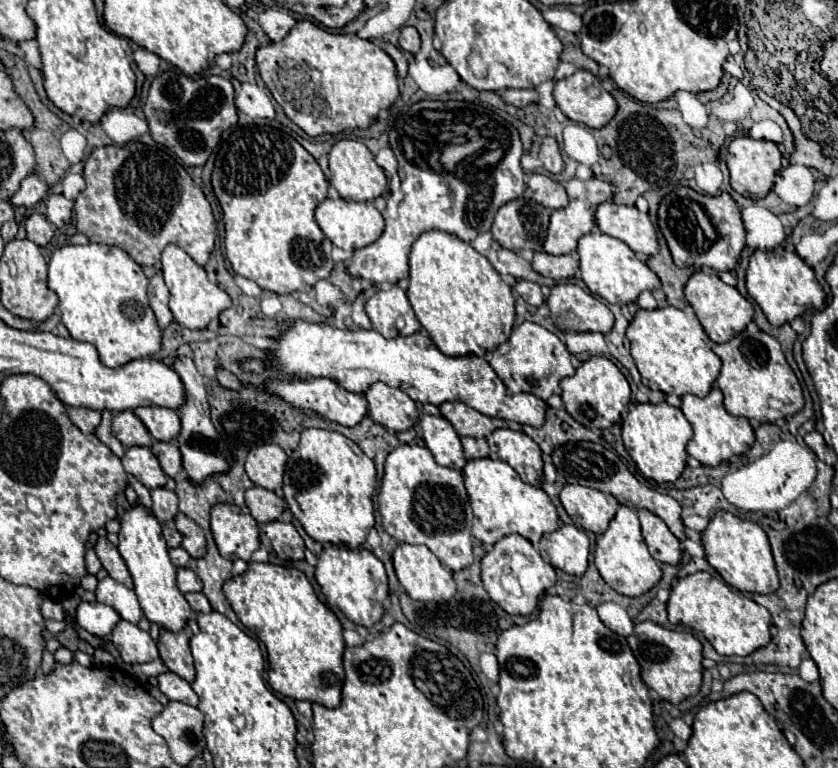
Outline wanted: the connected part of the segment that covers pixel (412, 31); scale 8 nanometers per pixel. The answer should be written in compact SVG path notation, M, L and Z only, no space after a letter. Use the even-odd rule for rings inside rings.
M404 26L400 30L400 48L410 54L416 54L420 50L420 34L414 26Z

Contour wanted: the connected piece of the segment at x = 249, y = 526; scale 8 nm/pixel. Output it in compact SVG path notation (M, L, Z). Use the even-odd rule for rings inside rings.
M220 502L212 506L210 524L214 542L226 560L250 560L252 552L260 548L256 520L242 512L236 504Z

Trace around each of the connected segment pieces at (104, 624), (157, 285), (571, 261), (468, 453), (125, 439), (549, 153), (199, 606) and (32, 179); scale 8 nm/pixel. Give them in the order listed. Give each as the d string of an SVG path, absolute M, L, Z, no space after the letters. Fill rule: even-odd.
M82 602L76 608L78 624L94 636L110 636L112 628L120 620L120 616L106 604L100 602Z
M156 272L152 278L150 278L150 286L148 286L148 300L150 300L150 308L154 310L154 316L156 316L156 322L158 326L164 330L168 328L168 324L174 320L170 308L168 308L168 288L164 284L164 278L162 278L162 272Z
M536 252L532 268L542 276L550 276L554 280L566 280L578 272L578 258L574 254L552 256L546 252Z
M462 438L462 446L464 446L464 456L466 460L472 458L488 458L490 456L490 448L486 444L486 438Z
M132 410L114 414L112 432L124 446L152 446L154 442L142 420Z
M546 136L546 138L542 140L542 146L540 146L540 154L538 154L538 156L540 156L540 160L542 160L542 164L544 164L544 168L546 168L548 172L558 174L558 172L564 170L564 160L562 160L562 156L560 156L558 142L556 142L554 138Z
M188 592L188 594L184 594L184 598L188 600L190 608L192 608L196 614L198 614L198 612L210 612L210 610L212 610L210 604L208 604L208 600L206 600L206 596L200 594L200 592Z
M32 174L32 176L28 176L28 178L22 180L20 190L10 198L10 204L12 204L14 208L20 208L20 206L22 206L22 208L30 210L30 208L34 208L46 194L48 194L46 184Z

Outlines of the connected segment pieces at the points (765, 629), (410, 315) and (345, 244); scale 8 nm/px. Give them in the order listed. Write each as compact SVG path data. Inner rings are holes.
M694 572L678 580L668 600L668 620L672 624L684 624L696 632L702 632L722 656L748 656L770 642L770 612L708 572Z
M388 286L378 290L366 302L366 314L372 320L372 328L380 332L384 338L396 336L410 336L414 334L420 324L414 316L414 310L406 298L406 292L398 286ZM398 320L404 320L404 326L398 326Z
M329 186L328 198L324 202L320 202L316 208L316 222L322 228L322 232L326 234L326 238L342 250L358 250L358 248L372 244L374 240L378 240L382 230L384 230L384 218L374 208L374 204L372 202L344 200L338 195L336 189Z

